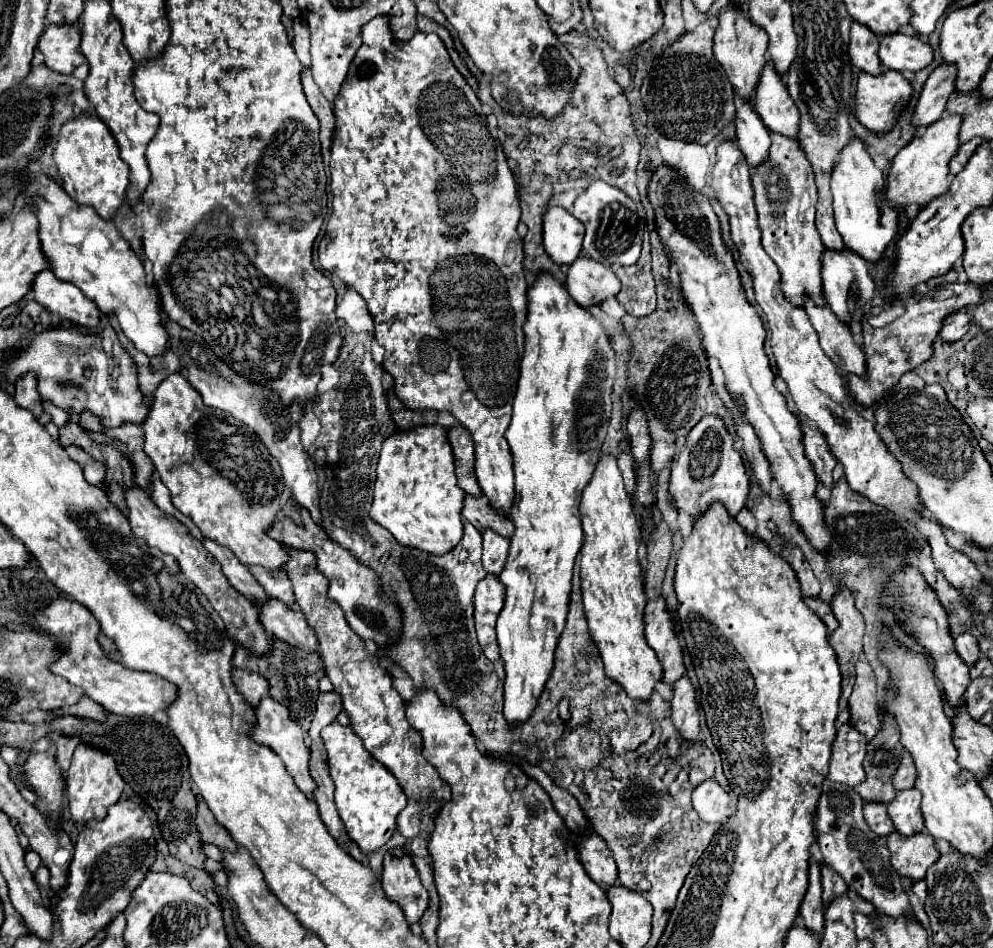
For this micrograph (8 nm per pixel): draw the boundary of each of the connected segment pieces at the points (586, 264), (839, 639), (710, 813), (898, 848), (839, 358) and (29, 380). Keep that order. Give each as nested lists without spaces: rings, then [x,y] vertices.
[[[579,257],[569,267],[567,289],[581,307],[591,307],[615,297],[621,291],[621,281],[611,271],[611,267],[587,257]]]
[[[841,587],[831,601],[831,609],[839,621],[839,627],[829,635],[829,643],[837,653],[837,661],[841,667],[843,675],[843,693],[839,707],[847,707],[847,699],[853,689],[855,681],[855,663],[863,651],[863,633],[865,633],[865,623],[863,615],[857,611],[851,591],[847,587]]]
[[[707,779],[695,787],[693,807],[705,823],[725,821],[735,813],[735,801],[715,779]]]
[[[893,831],[887,835],[887,847],[891,851],[895,871],[913,881],[923,879],[927,869],[939,859],[935,839],[929,833],[905,837],[899,831]]]
[[[807,303],[807,315],[811,319],[813,329],[819,335],[821,349],[837,365],[839,375],[843,379],[847,379],[847,375],[863,377],[867,371],[865,355],[855,345],[851,331],[843,327],[839,319],[835,319],[831,307],[811,307],[811,303]]]
[[[35,373],[21,375],[15,385],[17,385],[17,393],[15,393],[17,405],[29,409],[31,413],[35,413],[35,417],[39,417],[43,413],[43,407],[41,407],[41,395],[37,391]]]

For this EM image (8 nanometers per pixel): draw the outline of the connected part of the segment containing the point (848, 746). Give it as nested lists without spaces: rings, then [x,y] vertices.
[[[849,723],[841,725],[837,731],[837,739],[833,743],[831,769],[827,779],[845,783],[849,787],[857,787],[865,779],[863,759],[867,753],[867,739],[855,731]]]

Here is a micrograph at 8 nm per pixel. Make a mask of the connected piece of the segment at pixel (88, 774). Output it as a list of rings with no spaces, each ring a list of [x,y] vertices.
[[[79,745],[73,753],[71,767],[65,773],[67,779],[67,799],[69,799],[69,811],[73,821],[87,823],[89,819],[103,817],[107,813],[107,807],[115,805],[123,793],[125,781],[117,771],[115,757],[107,751],[97,751],[97,747],[91,745]]]

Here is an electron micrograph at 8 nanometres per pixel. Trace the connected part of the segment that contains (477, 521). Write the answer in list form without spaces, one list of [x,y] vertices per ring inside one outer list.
[[[465,495],[465,507],[463,507],[463,517],[477,527],[479,531],[485,531],[491,527],[493,531],[499,531],[501,535],[511,535],[513,533],[513,523],[505,519],[501,513],[491,509],[489,499],[485,495]]]

